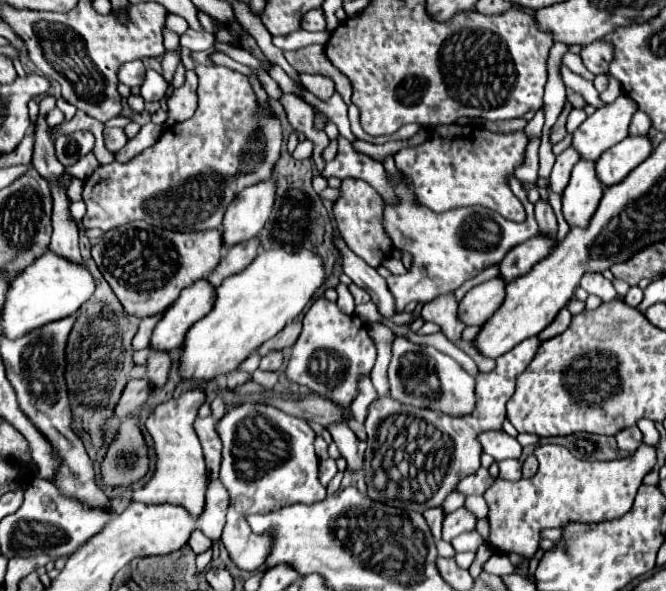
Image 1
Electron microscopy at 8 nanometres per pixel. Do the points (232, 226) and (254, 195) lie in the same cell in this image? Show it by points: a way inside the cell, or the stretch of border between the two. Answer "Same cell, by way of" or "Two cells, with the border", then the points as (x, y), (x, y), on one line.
Same cell, by way of (247, 213)

